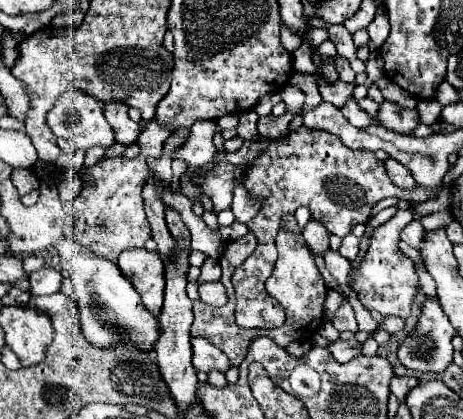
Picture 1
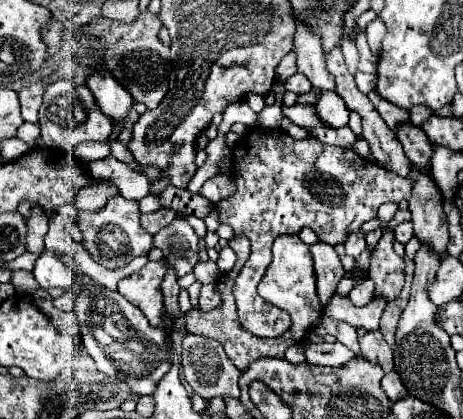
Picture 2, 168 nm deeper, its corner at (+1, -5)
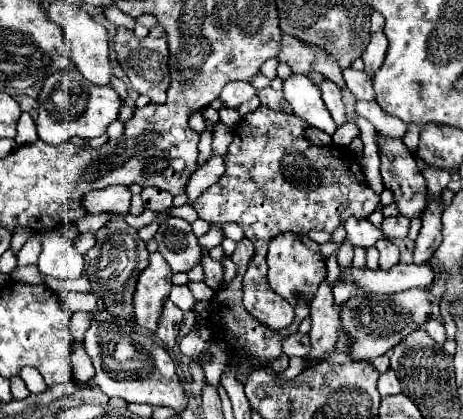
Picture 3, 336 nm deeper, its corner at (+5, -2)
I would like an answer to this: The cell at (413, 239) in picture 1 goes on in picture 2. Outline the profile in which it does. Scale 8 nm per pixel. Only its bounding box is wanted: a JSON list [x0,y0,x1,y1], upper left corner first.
[394,221,414,243]

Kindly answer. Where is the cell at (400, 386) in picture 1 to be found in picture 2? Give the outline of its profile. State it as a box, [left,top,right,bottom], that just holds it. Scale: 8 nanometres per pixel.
[382,371,408,403]

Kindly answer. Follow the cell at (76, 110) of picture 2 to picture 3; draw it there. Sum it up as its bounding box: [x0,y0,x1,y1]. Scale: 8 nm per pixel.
[36,68,120,144]

